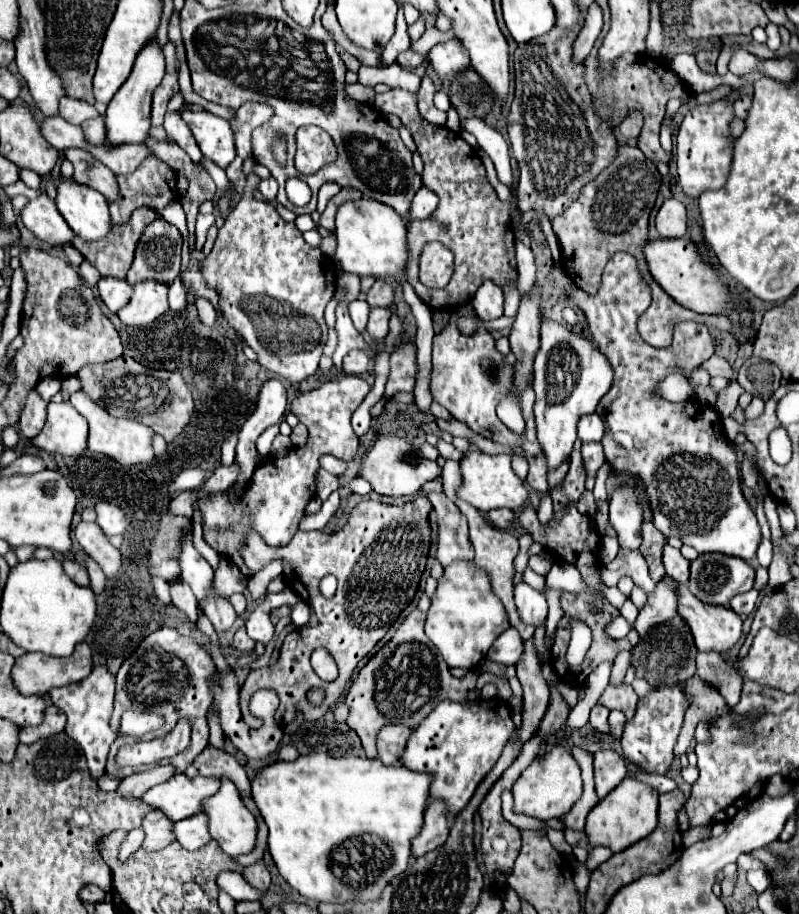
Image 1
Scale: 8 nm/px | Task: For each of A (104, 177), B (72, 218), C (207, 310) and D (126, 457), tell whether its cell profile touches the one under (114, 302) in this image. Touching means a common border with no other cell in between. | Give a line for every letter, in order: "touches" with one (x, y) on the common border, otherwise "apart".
A: apart
B: apart
C: apart
D: apart

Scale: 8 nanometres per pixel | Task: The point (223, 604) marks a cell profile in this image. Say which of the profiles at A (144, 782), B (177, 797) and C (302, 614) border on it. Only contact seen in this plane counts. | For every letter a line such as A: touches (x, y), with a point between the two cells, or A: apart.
A: apart
B: apart
C: apart

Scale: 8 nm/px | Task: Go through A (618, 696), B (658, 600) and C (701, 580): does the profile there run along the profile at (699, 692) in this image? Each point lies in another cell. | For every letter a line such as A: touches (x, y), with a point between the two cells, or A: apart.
A: apart
B: apart
C: apart

